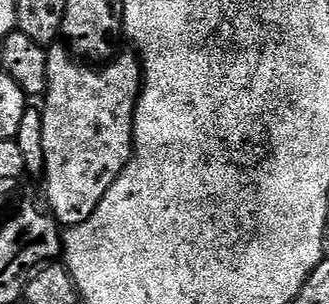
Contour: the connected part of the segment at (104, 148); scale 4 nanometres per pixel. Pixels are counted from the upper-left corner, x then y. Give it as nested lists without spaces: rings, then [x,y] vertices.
[[[56,42],[47,48],[49,82],[41,97],[43,176],[47,180],[45,204],[60,225],[70,226],[88,220],[93,210],[97,210],[101,198],[105,198],[109,186],[117,182],[131,160],[135,143],[135,107],[139,91],[143,89],[143,65],[134,51],[126,51],[96,66],[76,58],[66,43]]]

